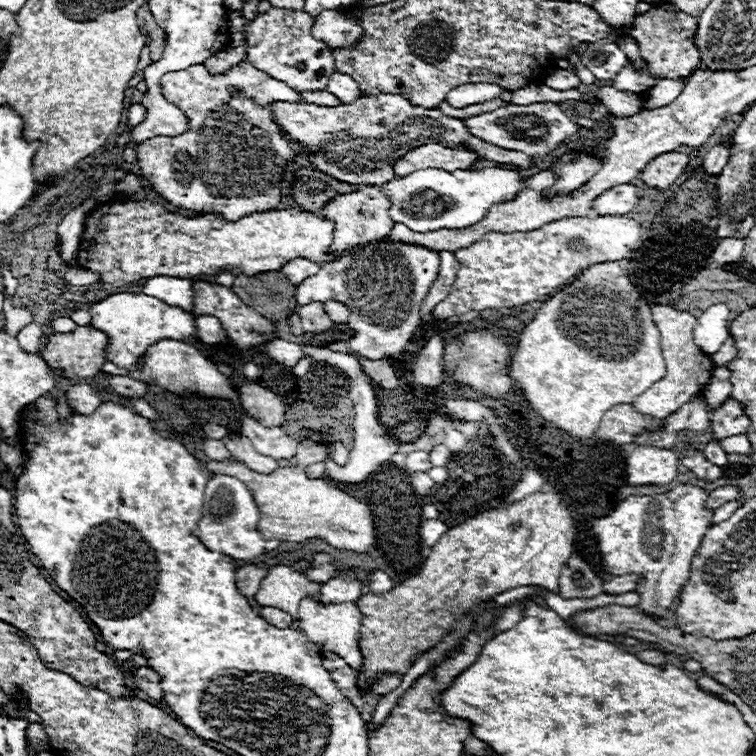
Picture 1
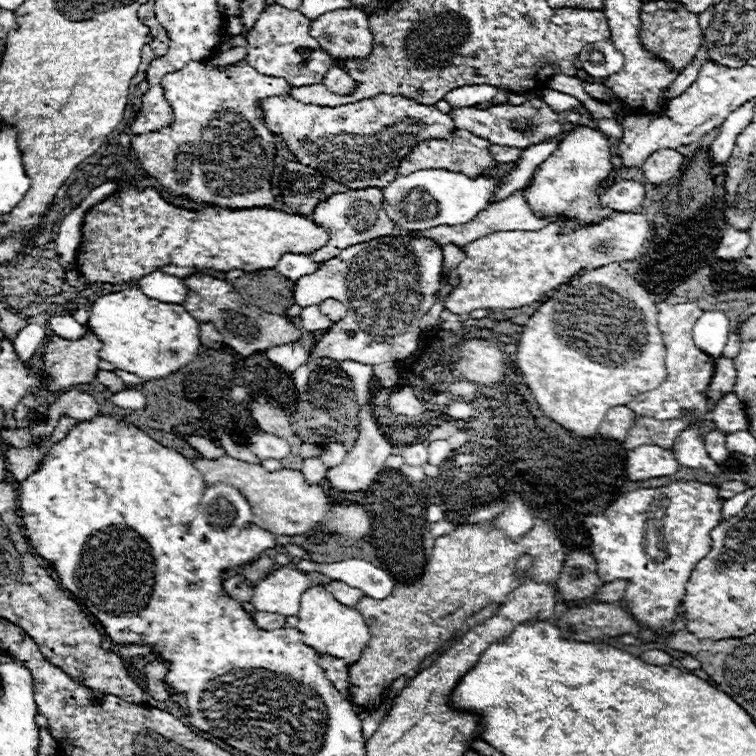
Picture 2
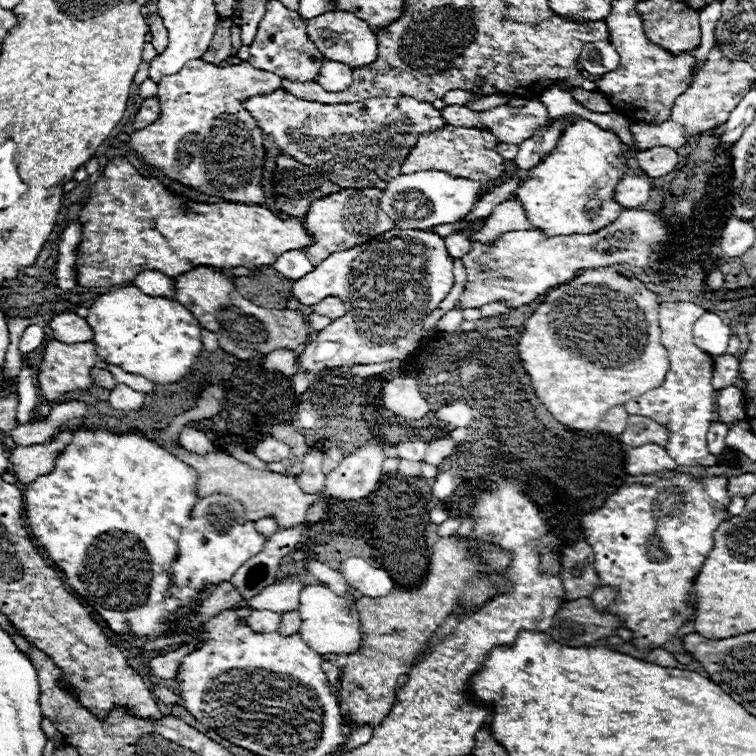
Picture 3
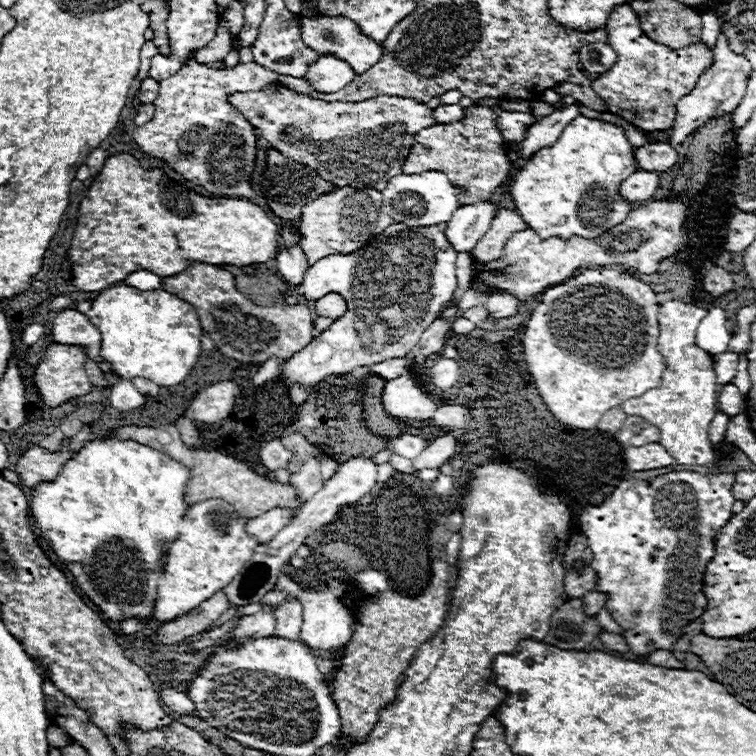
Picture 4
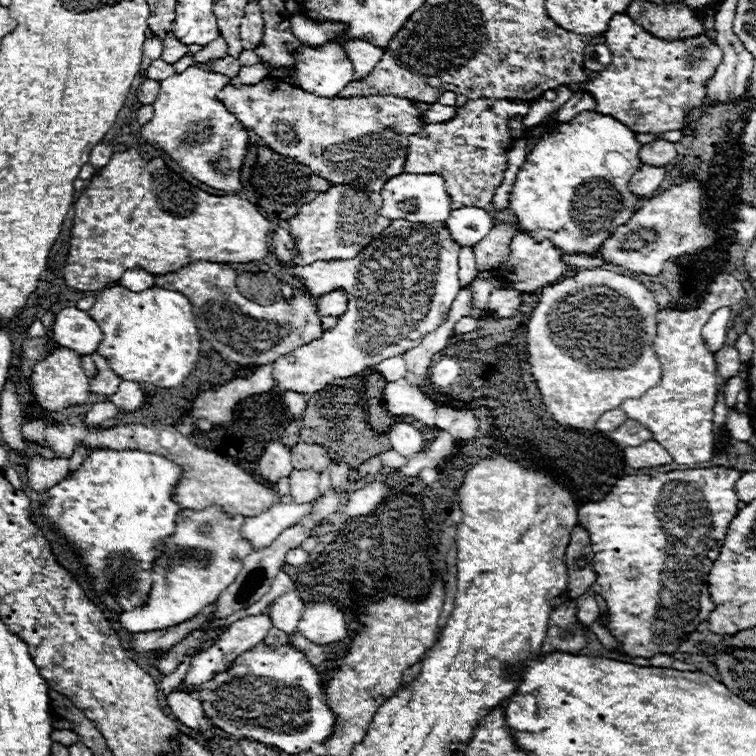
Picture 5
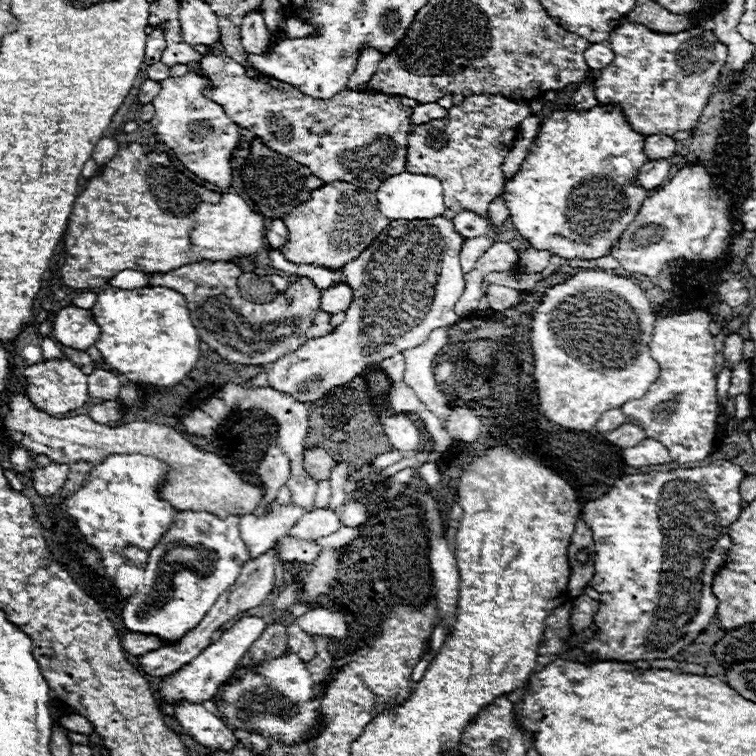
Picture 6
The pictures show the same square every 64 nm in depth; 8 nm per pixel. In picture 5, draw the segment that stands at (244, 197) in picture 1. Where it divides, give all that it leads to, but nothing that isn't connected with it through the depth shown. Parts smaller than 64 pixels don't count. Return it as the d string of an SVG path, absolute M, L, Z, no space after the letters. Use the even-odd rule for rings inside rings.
M190 66L182 74L174 74L160 82L158 98L154 100L154 118L142 126L142 136L164 150L196 180L214 190L240 190L240 166L248 150L246 128L216 100L218 90L226 86L228 78ZM242 66L238 78L234 78L234 84L254 84L254 82L262 82L262 78L268 78L270 74L266 70L262 70L262 66Z

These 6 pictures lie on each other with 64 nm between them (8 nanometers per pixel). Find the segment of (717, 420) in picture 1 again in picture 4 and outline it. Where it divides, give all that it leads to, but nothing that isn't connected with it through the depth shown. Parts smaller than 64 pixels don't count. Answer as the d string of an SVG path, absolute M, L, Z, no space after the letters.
M734 384L722 386L720 398L718 398L718 408L722 412L726 412L728 416L736 416L736 414L744 412L744 400L742 400L742 396Z

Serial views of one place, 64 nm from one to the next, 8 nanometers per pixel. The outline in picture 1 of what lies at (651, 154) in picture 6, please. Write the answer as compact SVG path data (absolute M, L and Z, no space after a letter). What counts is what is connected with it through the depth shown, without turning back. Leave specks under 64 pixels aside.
M664 152L650 160L642 170L642 182L650 188L666 190L686 168L686 154L682 152Z

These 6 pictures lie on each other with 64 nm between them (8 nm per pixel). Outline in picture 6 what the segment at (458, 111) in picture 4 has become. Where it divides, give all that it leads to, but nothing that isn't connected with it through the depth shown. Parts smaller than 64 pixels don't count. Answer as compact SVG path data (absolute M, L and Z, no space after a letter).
M420 104L416 108L412 108L412 124L418 124L418 122L428 122L428 120L434 120L434 118L444 118L446 110L438 104Z

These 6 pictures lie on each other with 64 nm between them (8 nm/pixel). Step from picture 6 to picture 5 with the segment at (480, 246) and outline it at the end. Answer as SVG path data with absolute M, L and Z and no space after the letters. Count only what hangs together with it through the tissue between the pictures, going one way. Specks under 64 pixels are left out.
M462 246L460 250L460 280L462 284L470 284L474 278L478 276L476 270L476 254L474 254L474 246Z

